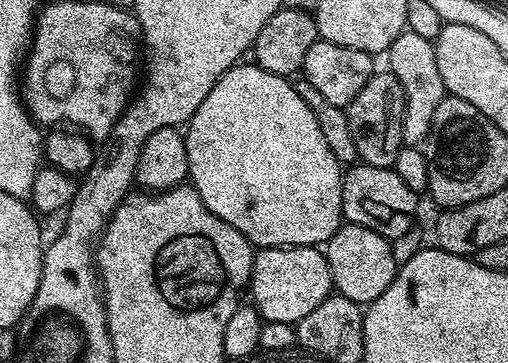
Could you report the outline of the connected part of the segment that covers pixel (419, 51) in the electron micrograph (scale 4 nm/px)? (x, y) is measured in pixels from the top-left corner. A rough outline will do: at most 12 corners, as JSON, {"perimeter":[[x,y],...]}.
{"perimeter":[[405,29],[389,73],[406,97],[403,143],[421,147],[440,100],[434,43]]}

